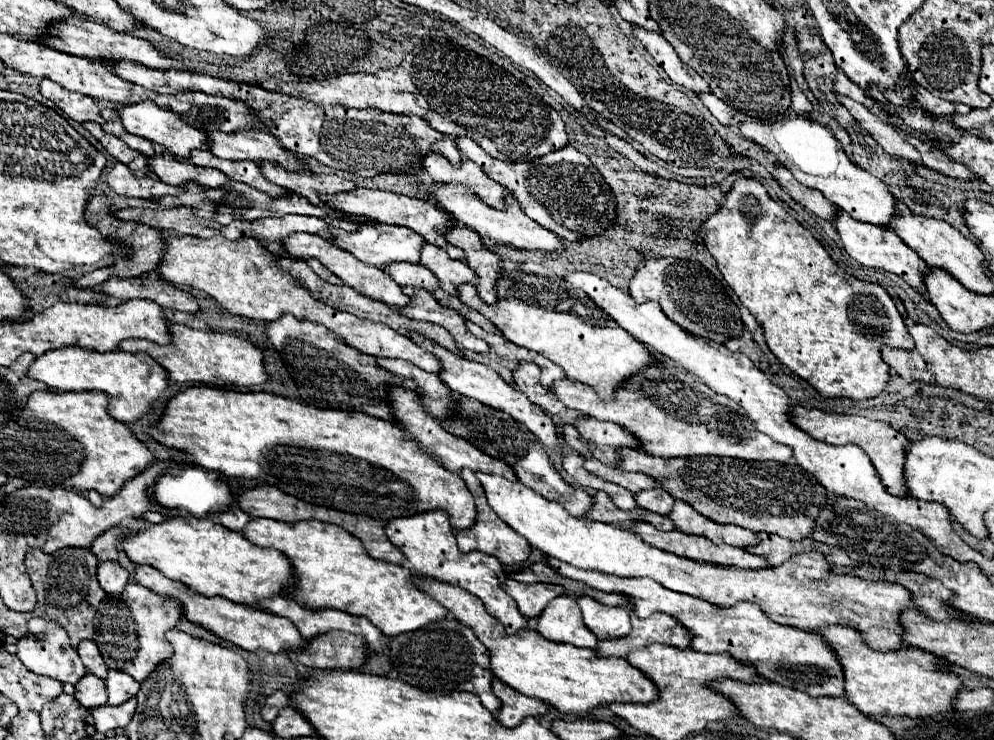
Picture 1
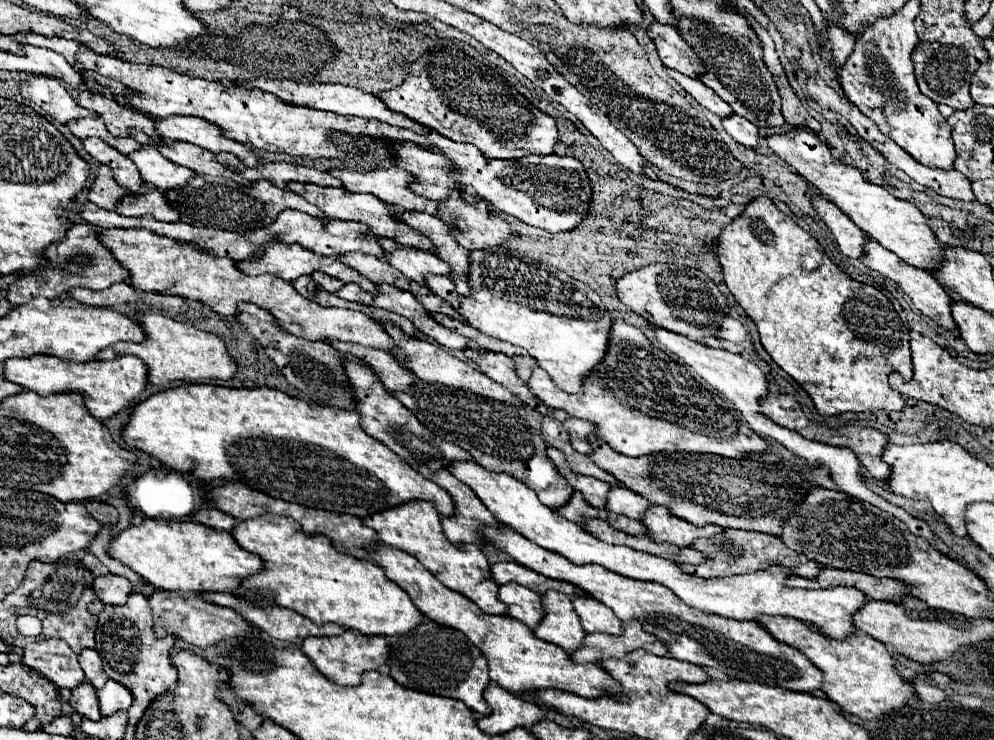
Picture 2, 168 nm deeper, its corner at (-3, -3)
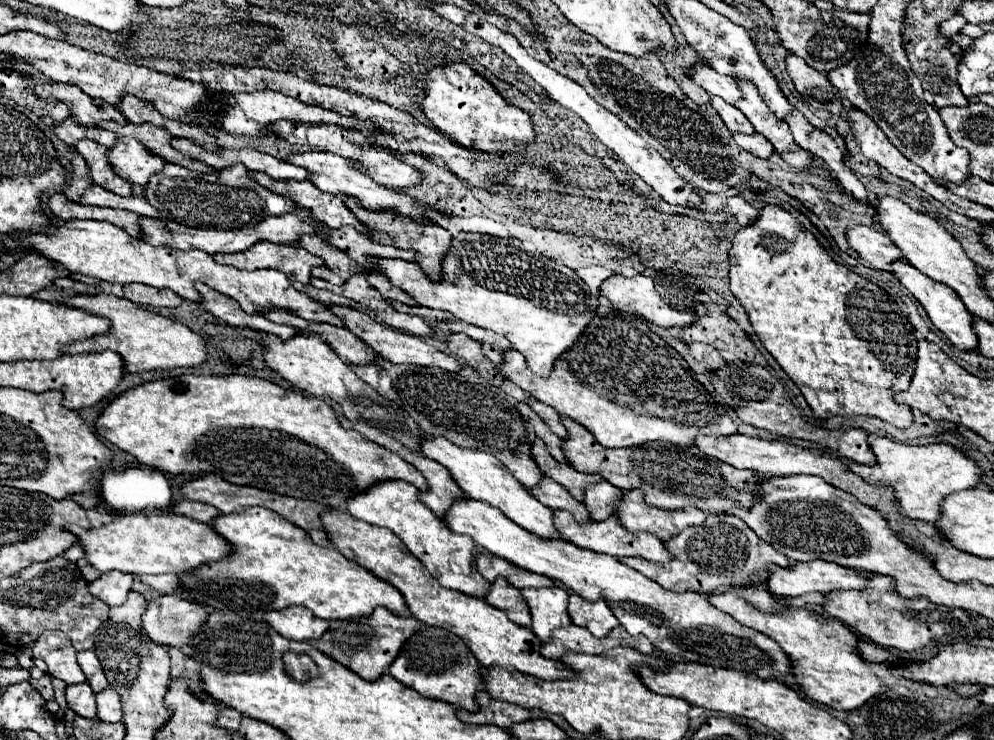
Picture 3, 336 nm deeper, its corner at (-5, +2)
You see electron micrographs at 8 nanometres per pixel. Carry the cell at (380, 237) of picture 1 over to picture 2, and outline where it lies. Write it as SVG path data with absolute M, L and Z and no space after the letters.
M284 210L284 214L280 214L280 218L276 218L276 222L272 222L272 226L264 226L260 230L248 232L248 238L252 238L252 242L266 242L268 238L272 238L272 242L282 242L282 244L300 244L316 254L322 256L340 256L346 252L364 252L364 254L372 254L372 256L384 256L382 246L376 242L376 238L370 234L370 230L366 226L362 226L360 222L344 222L344 220L320 220L314 216L308 216L304 212L296 212L296 210Z

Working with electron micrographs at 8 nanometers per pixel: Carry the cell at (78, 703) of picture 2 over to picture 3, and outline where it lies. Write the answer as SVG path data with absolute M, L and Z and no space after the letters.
M86 681L66 687L66 703L68 703L68 707L74 713L78 713L78 715L82 715L86 719L94 719L96 717L94 691L92 691L92 687Z

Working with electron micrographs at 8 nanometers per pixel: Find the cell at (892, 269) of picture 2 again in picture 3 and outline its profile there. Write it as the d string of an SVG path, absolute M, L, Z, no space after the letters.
M898 259L894 261L892 265L892 273L894 277L922 303L922 307L926 309L930 321L954 343L954 347L958 349L964 349L964 351L970 351L970 349L976 349L978 345L978 339L976 339L976 333L972 329L972 321L974 317L970 315L970 311L962 305L962 301L958 301L958 295L954 293L954 289L950 289L948 285L942 285L942 283L936 283L936 281L930 281L930 277L926 277L924 273L920 273L918 269L914 269L908 261L904 259Z

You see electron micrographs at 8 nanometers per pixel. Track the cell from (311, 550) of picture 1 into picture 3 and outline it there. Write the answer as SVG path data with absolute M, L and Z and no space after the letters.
M246 507L238 513L228 513L218 517L212 527L234 545L234 555L216 563L206 563L196 571L180 575L180 581L186 591L190 591L190 599L214 607L218 611L272 611L284 609L290 605L302 605L310 609L320 619L356 619L370 617L376 607L386 607L394 615L406 615L408 605L404 595L394 589L388 581L372 575L368 569L358 565L354 559L346 559L334 547L318 547L310 541L298 525L292 525L288 519L280 517L272 509L266 507Z

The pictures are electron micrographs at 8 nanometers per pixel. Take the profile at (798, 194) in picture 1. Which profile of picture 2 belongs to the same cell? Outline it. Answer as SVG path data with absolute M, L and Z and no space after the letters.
M812 196L812 204L820 218L826 222L826 226L832 230L840 250L848 258L862 258L864 256L864 244L866 244L866 234L832 202L822 200L818 196Z

